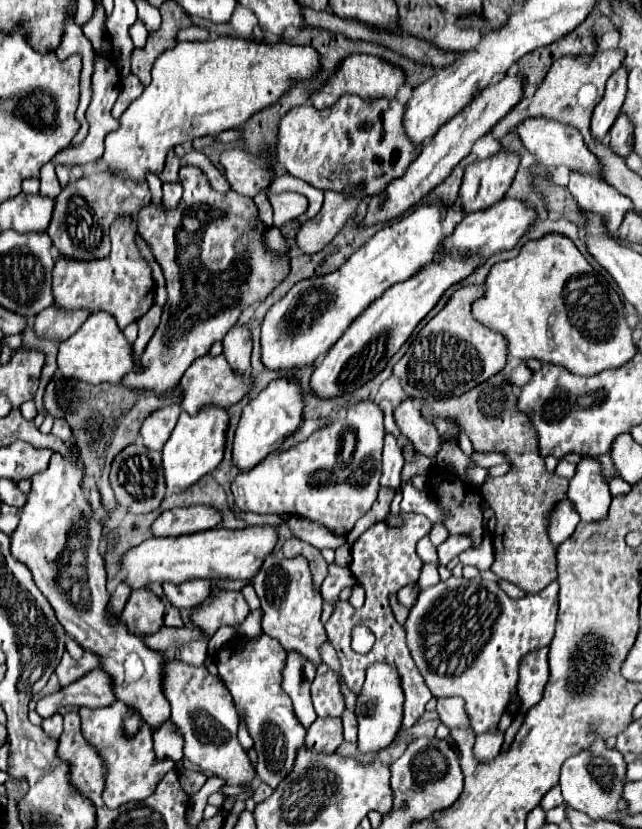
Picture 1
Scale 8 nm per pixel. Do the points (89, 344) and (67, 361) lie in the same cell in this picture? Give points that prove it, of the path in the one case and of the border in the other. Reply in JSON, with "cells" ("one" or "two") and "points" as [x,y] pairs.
{"cells":"one","points":[[79,357]]}

